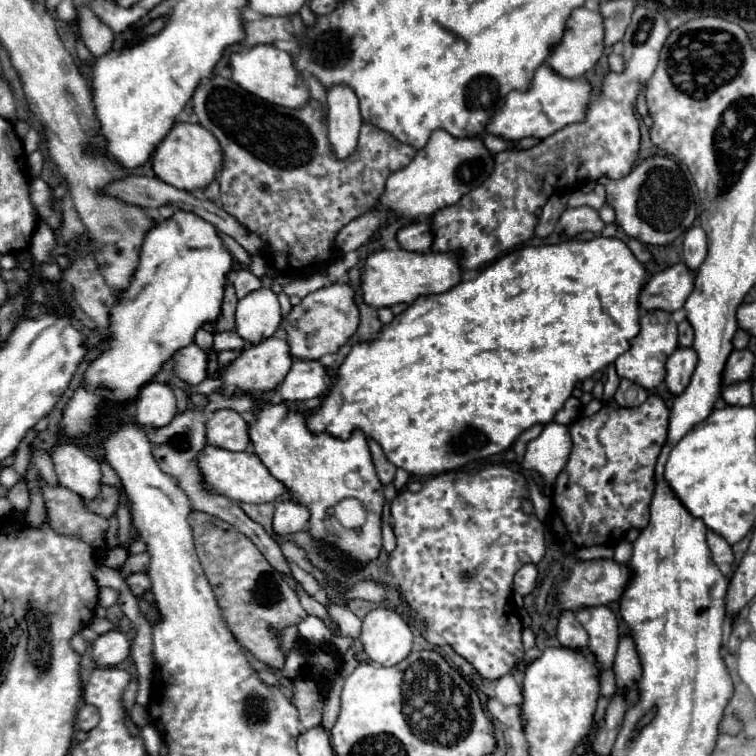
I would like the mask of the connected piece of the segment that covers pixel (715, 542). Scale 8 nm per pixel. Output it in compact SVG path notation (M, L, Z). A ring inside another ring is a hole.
M713 530L707 532L707 544L711 548L711 554L713 554L713 560L717 564L725 564L725 562L733 562L733 548L731 544L725 540L725 538L719 538L719 534L715 534Z

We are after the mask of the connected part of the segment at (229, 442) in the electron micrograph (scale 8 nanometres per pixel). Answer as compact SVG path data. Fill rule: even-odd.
M217 410L207 420L207 440L213 446L241 452L249 446L247 422L235 410Z

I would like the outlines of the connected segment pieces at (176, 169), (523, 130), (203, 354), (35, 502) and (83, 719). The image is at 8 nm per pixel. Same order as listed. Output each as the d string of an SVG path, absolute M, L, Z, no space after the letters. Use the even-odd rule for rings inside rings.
M177 122L171 128L171 132L163 138L163 142L157 146L153 156L155 174L163 182L187 192L205 190L219 174L219 166L223 166L223 150L219 150L217 138L209 130L205 130L201 124Z
M541 64L533 76L533 84L527 92L513 92L515 96L507 96L505 104L491 122L487 124L485 132L497 134L505 140L519 140L525 136L533 138L549 138L551 134L559 132L563 126L583 122L587 116L587 106L593 98L593 84L585 78L563 78L561 74L555 74L547 64Z
M193 342L175 352L175 374L187 384L201 384L207 378L209 360L211 354Z
M37 488L29 490L29 494L31 494L31 504L25 514L25 520L29 526L39 526L43 522L43 496Z
M83 706L77 714L77 728L83 732L89 732L99 722L99 712L93 706Z

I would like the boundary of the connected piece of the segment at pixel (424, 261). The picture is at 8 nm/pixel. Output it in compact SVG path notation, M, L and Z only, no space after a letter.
M379 250L365 260L363 268L363 300L373 308L393 306L397 302L411 304L421 294L439 294L461 282L461 262L459 254L439 254L439 252L423 252L415 254L409 250Z

